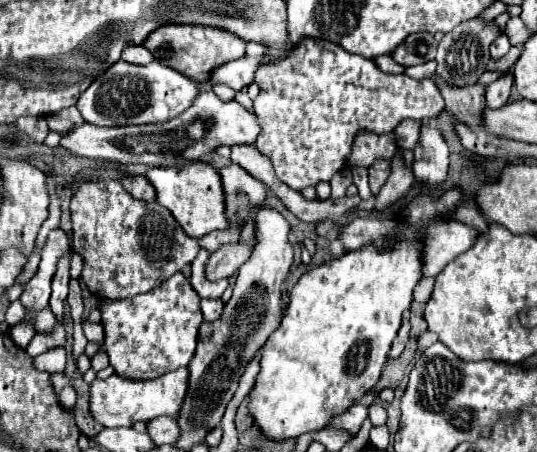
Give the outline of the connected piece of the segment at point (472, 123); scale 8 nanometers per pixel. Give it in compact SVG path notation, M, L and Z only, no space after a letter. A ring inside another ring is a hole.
M434 77L444 101L446 101L446 113L454 115L460 123L468 127L478 127L482 123L482 115L486 109L486 99L484 99L484 85L468 85L462 89L454 89L446 85L440 77Z

